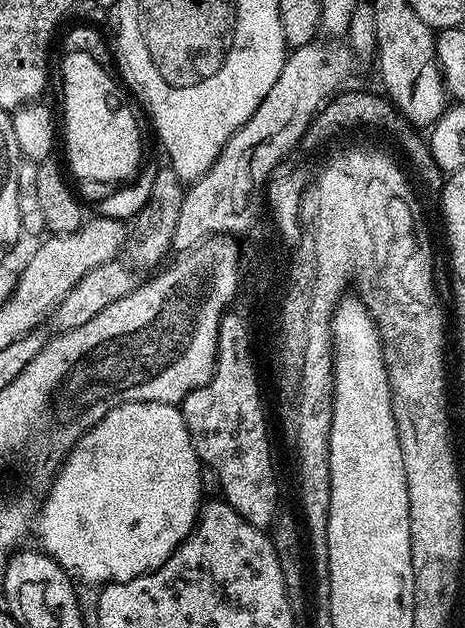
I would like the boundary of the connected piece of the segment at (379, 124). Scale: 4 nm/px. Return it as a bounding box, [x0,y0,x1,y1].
[299,91,445,195]

